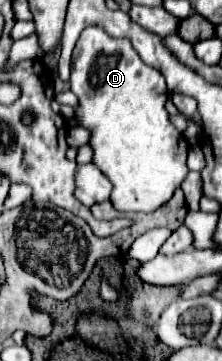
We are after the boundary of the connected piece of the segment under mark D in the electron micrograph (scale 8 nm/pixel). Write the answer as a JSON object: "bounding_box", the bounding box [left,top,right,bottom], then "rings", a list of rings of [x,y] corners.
{"bounding_box":[70,26,190,212],"rings":[[[90,26],[78,38],[72,54],[70,90],[78,96],[78,126],[90,132],[88,144],[94,152],[92,164],[96,164],[112,184],[110,202],[114,204],[114,208],[118,212],[154,212],[162,204],[166,204],[176,188],[182,186],[190,170],[186,166],[188,142],[174,128],[174,124],[170,122],[170,114],[164,108],[168,100],[168,88],[162,72],[150,68],[138,56],[138,52],[134,52],[128,40],[110,38],[102,28]]]}

